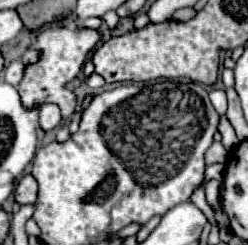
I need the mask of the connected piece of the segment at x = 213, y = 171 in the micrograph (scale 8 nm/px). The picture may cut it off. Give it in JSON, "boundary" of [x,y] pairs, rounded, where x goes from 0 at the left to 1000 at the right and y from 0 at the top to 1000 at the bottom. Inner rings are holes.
{"boundary":[[[859,665],[859,673],[835,673],[835,698],[827,698],[827,739],[843,731],[899,731],[907,714],[907,690],[915,690],[915,665]]]}

